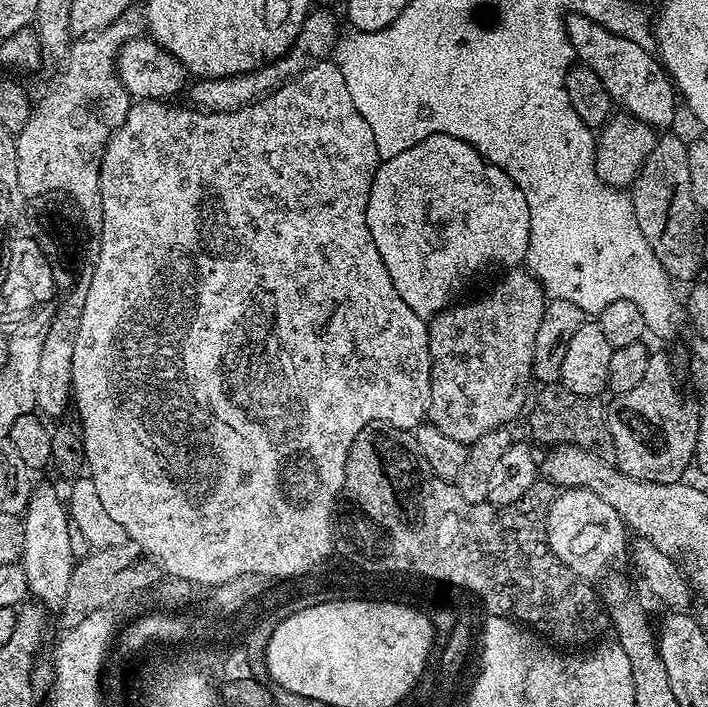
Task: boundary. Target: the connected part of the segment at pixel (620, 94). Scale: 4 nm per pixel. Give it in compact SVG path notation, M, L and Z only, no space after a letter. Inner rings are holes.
M572 14L567 17L566 23L572 49L576 51L576 60L598 74L613 105L638 117L655 130L664 130L662 128L667 124L675 122L676 100L678 104L676 85L668 75L667 68L649 49L638 46L638 42L628 36L620 36L609 28L595 24L588 16Z

